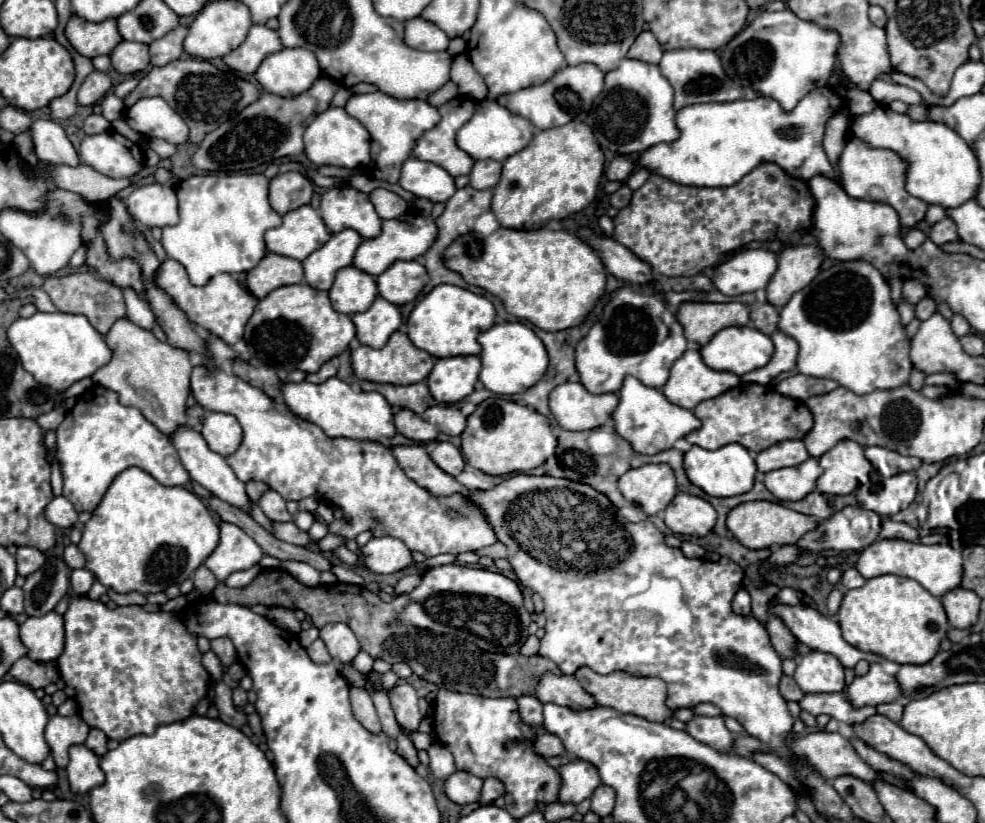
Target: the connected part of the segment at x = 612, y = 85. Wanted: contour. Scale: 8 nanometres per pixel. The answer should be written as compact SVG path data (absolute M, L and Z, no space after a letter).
M624 58L616 70L606 74L604 90L594 100L586 122L602 148L614 154L640 154L650 146L660 142L674 142L680 136L672 100L674 90L660 74L658 66Z

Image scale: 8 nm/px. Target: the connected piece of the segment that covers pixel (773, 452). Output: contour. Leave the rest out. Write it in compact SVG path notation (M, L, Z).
M784 440L756 454L756 466L760 472L772 472L786 466L798 466L808 458L810 454L802 440Z

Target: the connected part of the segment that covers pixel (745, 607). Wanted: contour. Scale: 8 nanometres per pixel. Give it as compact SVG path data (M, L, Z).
M740 588L736 592L736 596L732 600L732 610L740 616L750 616L750 594L744 588Z

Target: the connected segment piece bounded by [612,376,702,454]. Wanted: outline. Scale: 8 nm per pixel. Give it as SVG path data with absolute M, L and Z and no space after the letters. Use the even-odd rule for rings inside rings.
M628 376L624 380L624 386L618 392L618 396L620 396L620 404L612 414L614 428L640 454L658 454L662 450L670 450L676 440L680 440L680 438L688 436L690 432L698 430L700 424L702 424L694 416L692 410L686 410L686 408L680 408L680 406L672 404L662 394L662 390L644 386L640 380L636 380L632 376Z

